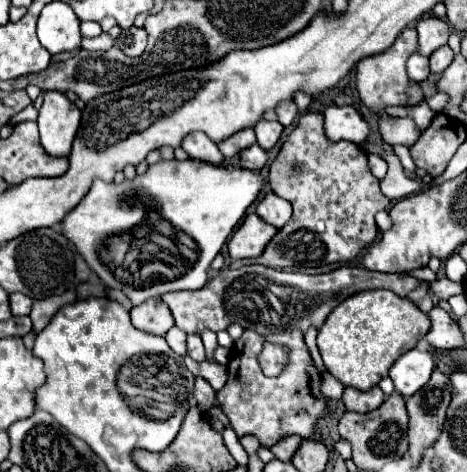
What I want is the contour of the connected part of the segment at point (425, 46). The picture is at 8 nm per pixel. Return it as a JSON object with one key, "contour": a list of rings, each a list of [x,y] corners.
{"contour":[[[429,16],[429,18],[421,18],[417,22],[417,34],[419,34],[419,48],[417,52],[421,52],[423,56],[429,56],[431,52],[435,52],[435,48],[441,48],[441,44],[447,44],[449,38],[449,26],[445,20],[437,18],[437,16]]]}

